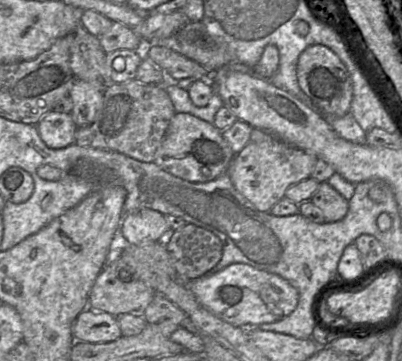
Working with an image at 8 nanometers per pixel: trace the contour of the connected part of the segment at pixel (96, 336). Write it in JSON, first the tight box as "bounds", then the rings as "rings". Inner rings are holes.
{"bounds":[72,310,122,343],"rings":[[[83,310],[72,326],[76,341],[88,343],[112,342],[122,336],[116,317],[104,312]]]}

